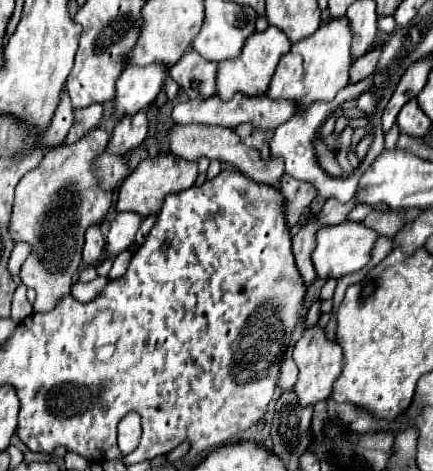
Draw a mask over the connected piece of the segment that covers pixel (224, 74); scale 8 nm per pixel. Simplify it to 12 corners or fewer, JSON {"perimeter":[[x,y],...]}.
{"perimeter":[[276,26],[218,64],[216,96],[266,94],[290,38]]}

